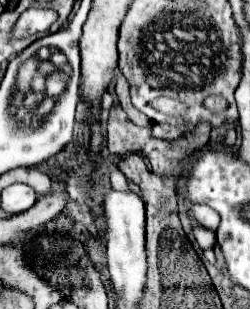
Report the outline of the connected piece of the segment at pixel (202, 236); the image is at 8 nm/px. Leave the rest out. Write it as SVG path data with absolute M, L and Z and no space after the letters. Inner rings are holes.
M195 227L193 228L193 234L202 250L214 248L214 244L216 244L216 234L214 232L210 232L210 230L204 227Z

